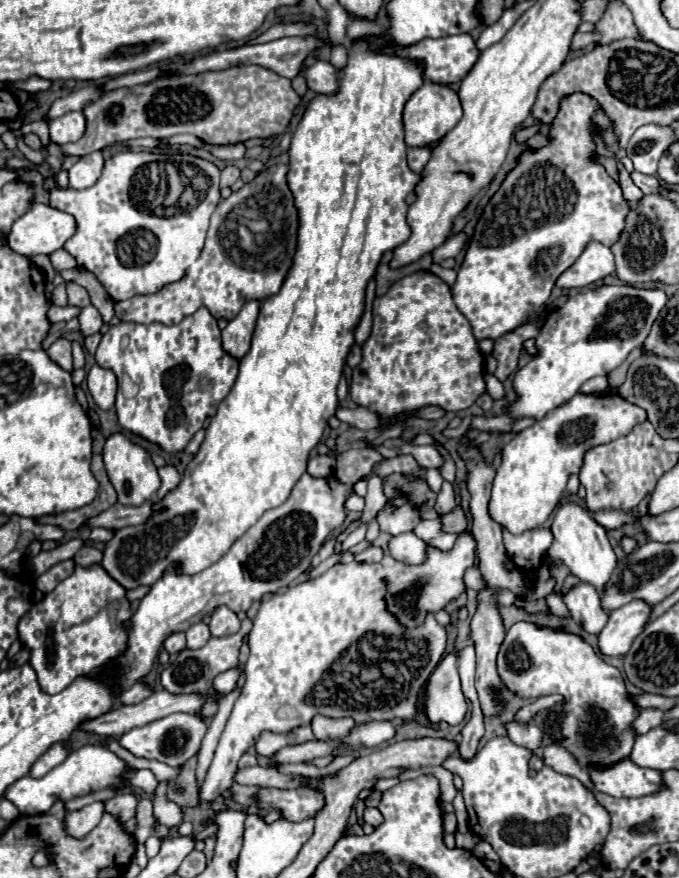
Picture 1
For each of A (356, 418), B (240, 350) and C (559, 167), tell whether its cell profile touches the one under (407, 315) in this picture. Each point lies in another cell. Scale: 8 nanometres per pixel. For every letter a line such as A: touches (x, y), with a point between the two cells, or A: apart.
A: touches (374, 411)
B: apart
C: touches (463, 314)

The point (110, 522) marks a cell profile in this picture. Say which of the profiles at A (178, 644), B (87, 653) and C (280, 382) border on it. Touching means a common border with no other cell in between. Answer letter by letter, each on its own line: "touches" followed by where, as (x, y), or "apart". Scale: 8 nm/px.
A: apart
B: apart
C: touches (140, 522)

